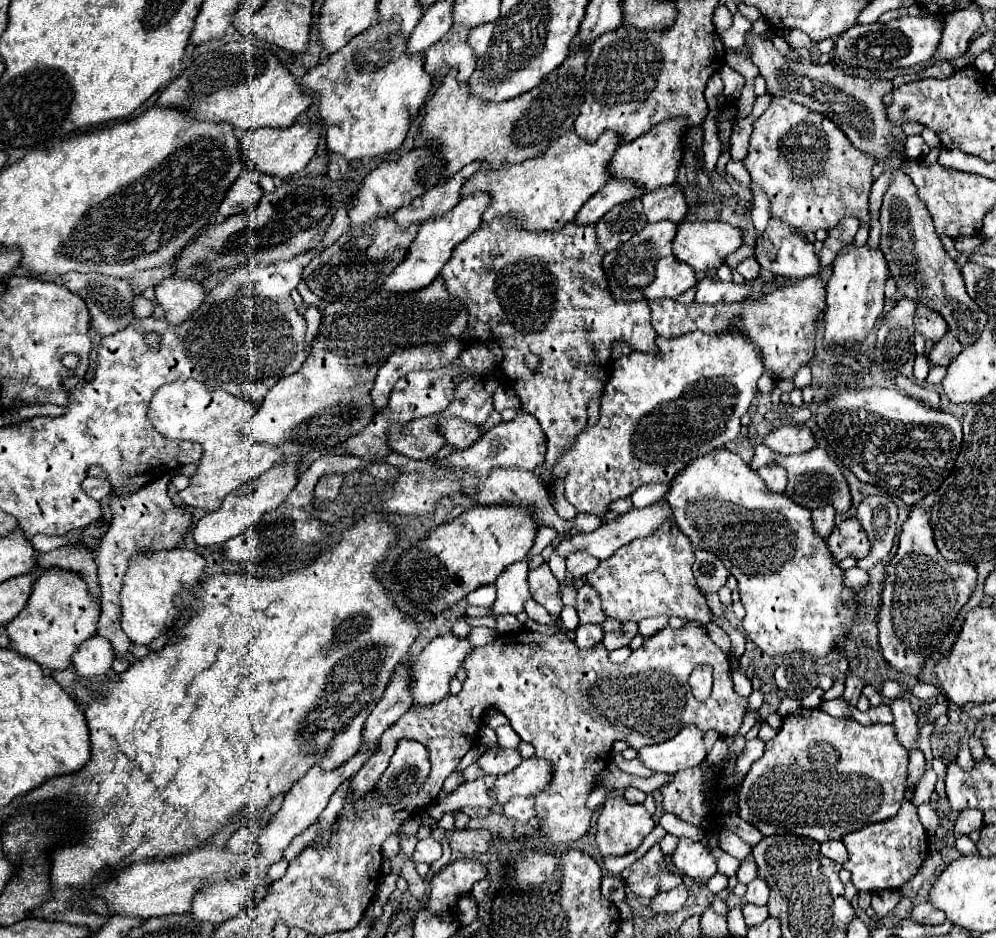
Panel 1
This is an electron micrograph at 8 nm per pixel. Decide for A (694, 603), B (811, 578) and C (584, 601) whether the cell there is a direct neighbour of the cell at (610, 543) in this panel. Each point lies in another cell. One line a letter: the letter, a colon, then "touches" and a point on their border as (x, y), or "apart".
A: touches (634, 539)
B: touches (668, 506)
C: apart

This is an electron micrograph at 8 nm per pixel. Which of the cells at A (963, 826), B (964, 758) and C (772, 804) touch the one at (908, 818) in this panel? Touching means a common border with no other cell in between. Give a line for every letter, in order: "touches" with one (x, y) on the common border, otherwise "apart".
A: apart
B: apart
C: touches (876, 821)

